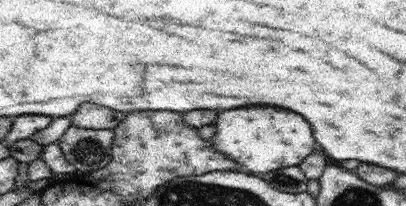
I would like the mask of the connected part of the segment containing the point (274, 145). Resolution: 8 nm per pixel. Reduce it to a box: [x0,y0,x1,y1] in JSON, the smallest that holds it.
[211,106,315,174]

